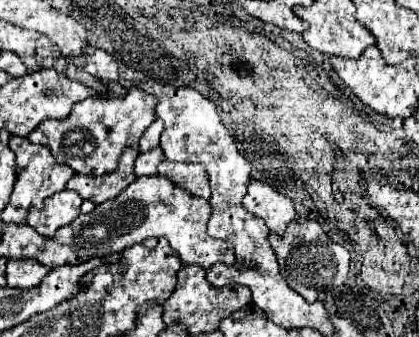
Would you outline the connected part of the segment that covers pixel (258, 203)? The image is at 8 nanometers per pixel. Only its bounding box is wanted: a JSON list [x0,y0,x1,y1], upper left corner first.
[243,179,297,235]

